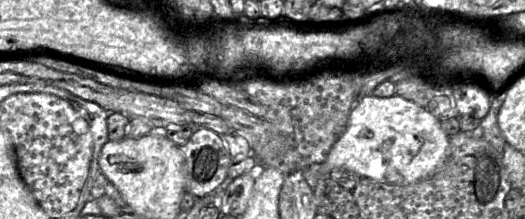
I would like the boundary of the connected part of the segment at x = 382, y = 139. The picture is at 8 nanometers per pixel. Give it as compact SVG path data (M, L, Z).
M399 95L391 97L364 97L352 108L345 131L331 148L327 158L320 164L312 164L309 172L303 177L314 189L318 181L329 177L334 168L347 168L361 177L368 177L378 182L407 185L433 175L445 162L449 153L449 136L443 131L441 121L435 118L428 109L409 101Z

